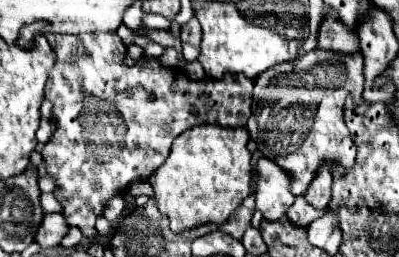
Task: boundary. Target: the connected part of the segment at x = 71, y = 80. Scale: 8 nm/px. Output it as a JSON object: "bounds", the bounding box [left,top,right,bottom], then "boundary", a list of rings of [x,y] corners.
{"bounds":[17,21,253,239],"boundary":[[[41,21],[25,25],[21,29],[21,37],[17,43],[19,47],[29,47],[33,45],[35,35],[45,33],[57,56],[59,63],[53,67],[51,77],[45,86],[45,97],[53,103],[53,119],[57,123],[57,129],[49,139],[49,143],[45,143],[41,155],[47,163],[47,173],[51,173],[57,179],[55,197],[63,205],[65,221],[73,227],[79,227],[87,239],[97,237],[95,219],[101,215],[107,199],[123,193],[133,181],[151,177],[151,173],[155,173],[155,169],[159,169],[159,165],[163,165],[163,161],[169,157],[171,143],[175,141],[177,135],[203,123],[223,127],[247,125],[253,101],[253,81],[247,79],[243,73],[225,75],[225,79],[219,81],[191,81],[179,69],[161,67],[157,59],[153,59],[151,63],[137,61],[133,67],[127,67],[123,63],[127,49],[117,33],[78,35],[54,33],[53,35],[47,33],[45,29],[47,23]]]}

